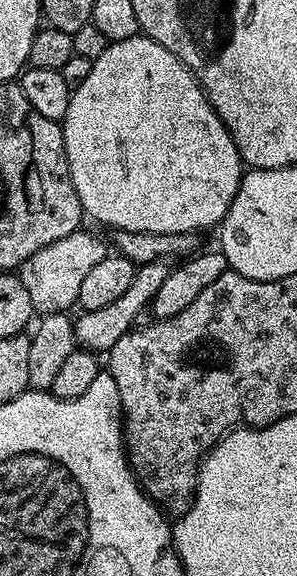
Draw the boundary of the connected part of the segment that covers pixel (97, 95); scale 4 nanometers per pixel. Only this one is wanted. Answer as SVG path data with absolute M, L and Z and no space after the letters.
M141 33L133 35L131 39L110 43L104 49L104 53L100 53L100 57L92 60L88 69L88 77L84 77L84 81L80 81L80 85L71 90L70 100L68 101L68 113L60 122L62 125L62 136L64 137L64 149L68 157L68 169L72 177L72 185L80 197L80 205L83 212L89 218L91 215L98 223L102 223L106 219L106 190L110 187L109 181L106 180L106 147L170 147L167 149L166 155L126 155L123 157L122 200L119 201L118 207L114 207L110 211L110 223L114 231L131 231L132 233L188 233L192 235L203 233L202 231L208 230L209 227L217 228L221 224L222 218L228 213L228 209L232 205L232 201L242 184L244 164L240 153L234 147L234 142L224 125L224 121L220 121L216 109L208 101L206 92L202 90L202 86L198 83L198 78L176 56L168 53L168 49L164 49L164 45L160 45L155 39L147 39Z

